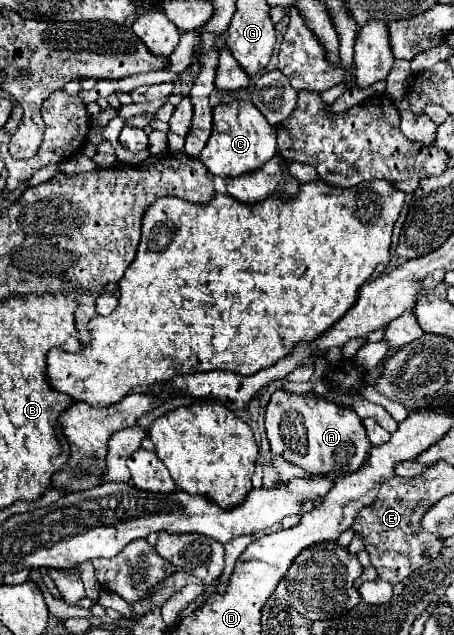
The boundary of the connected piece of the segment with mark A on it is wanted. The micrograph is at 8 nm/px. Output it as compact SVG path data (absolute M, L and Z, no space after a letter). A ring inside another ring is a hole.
M277 388L271 394L265 412L265 428L271 444L273 456L283 456L291 464L303 468L307 474L349 470L355 472L365 458L369 456L371 442L367 440L361 418L355 410L335 406L319 396L291 394L283 388ZM289 396L309 398L309 400L289 400Z

